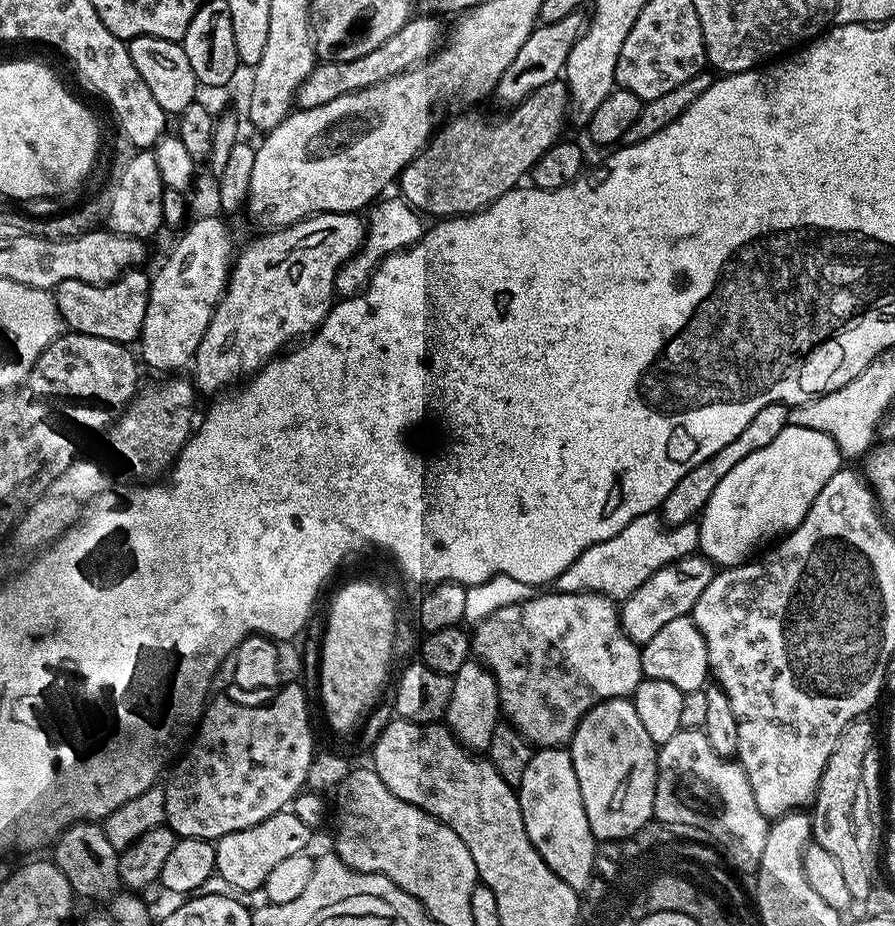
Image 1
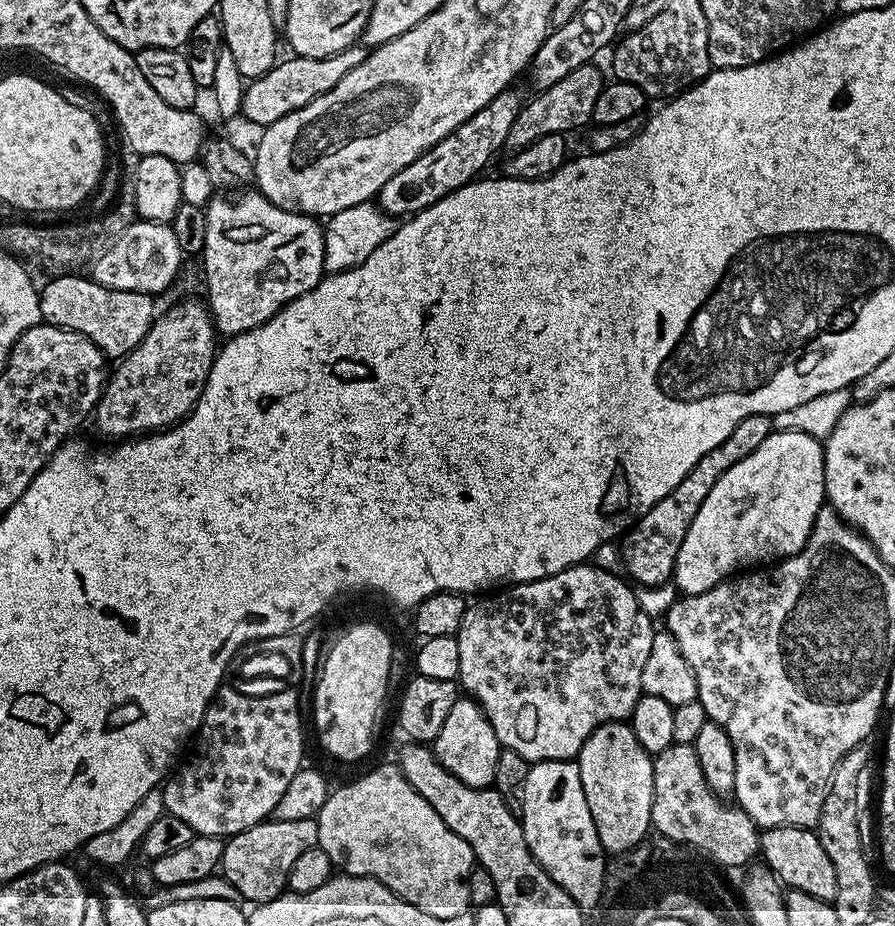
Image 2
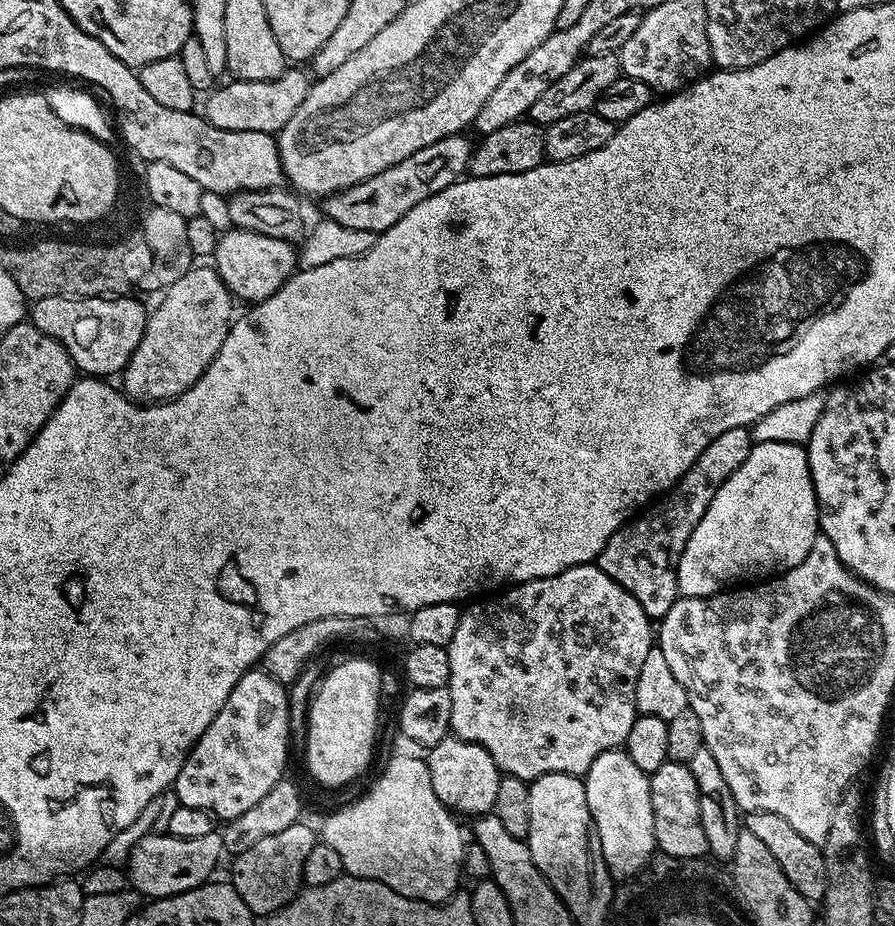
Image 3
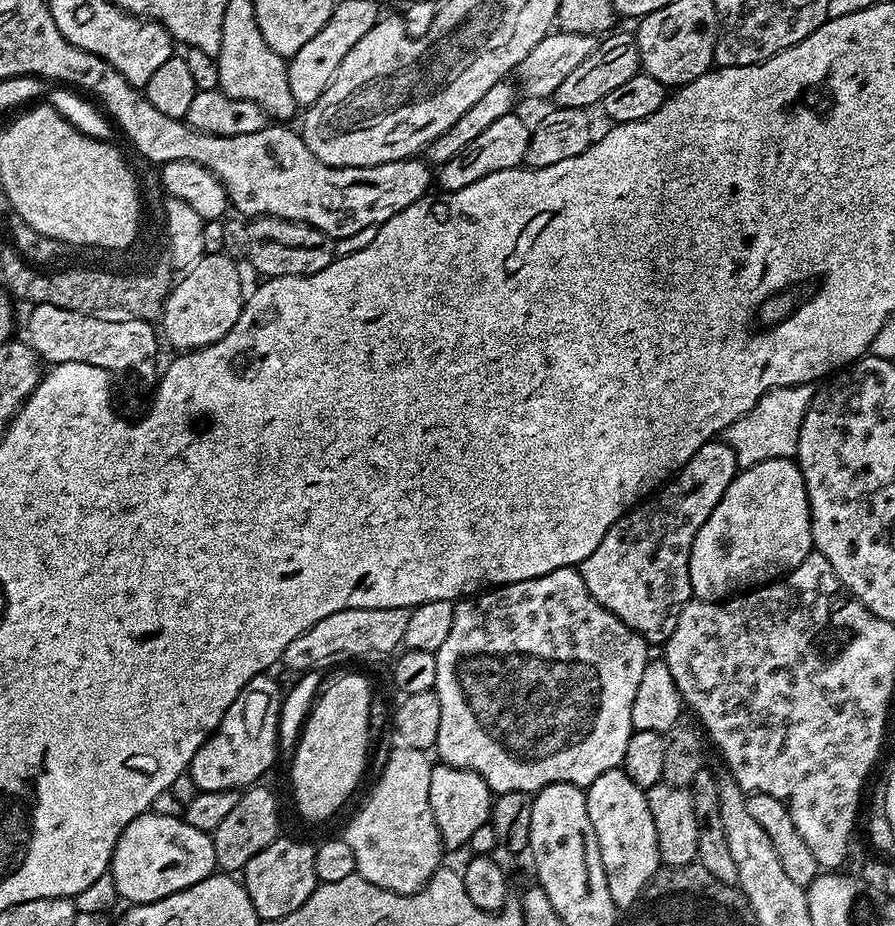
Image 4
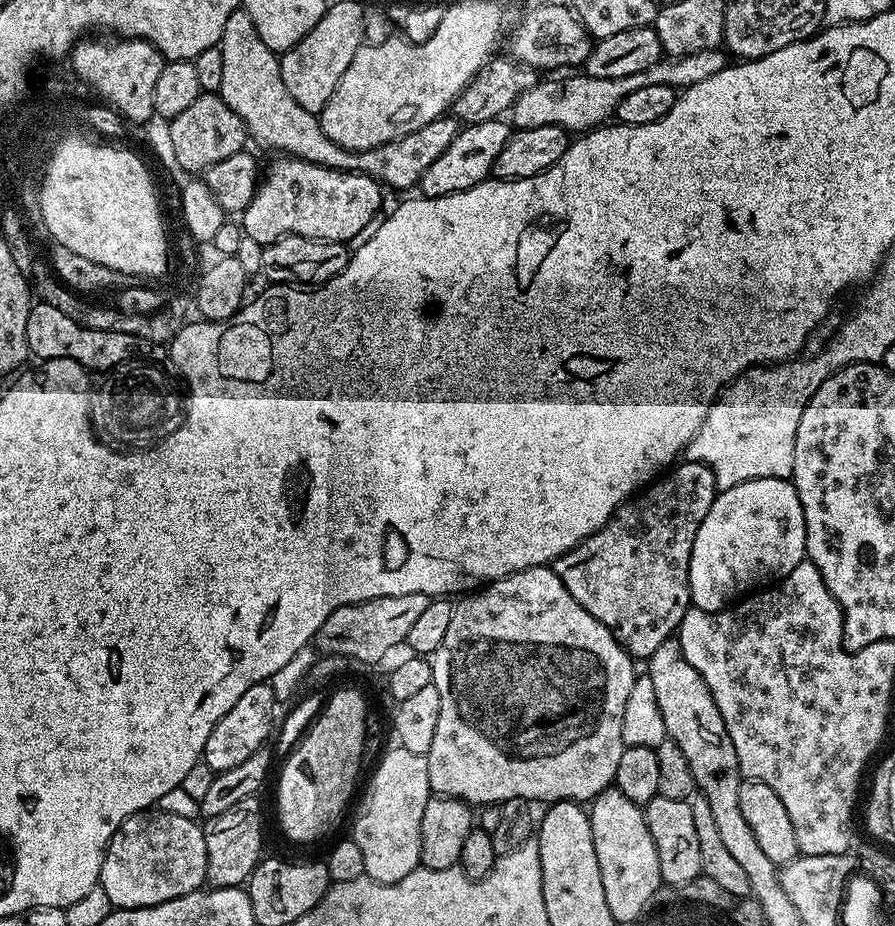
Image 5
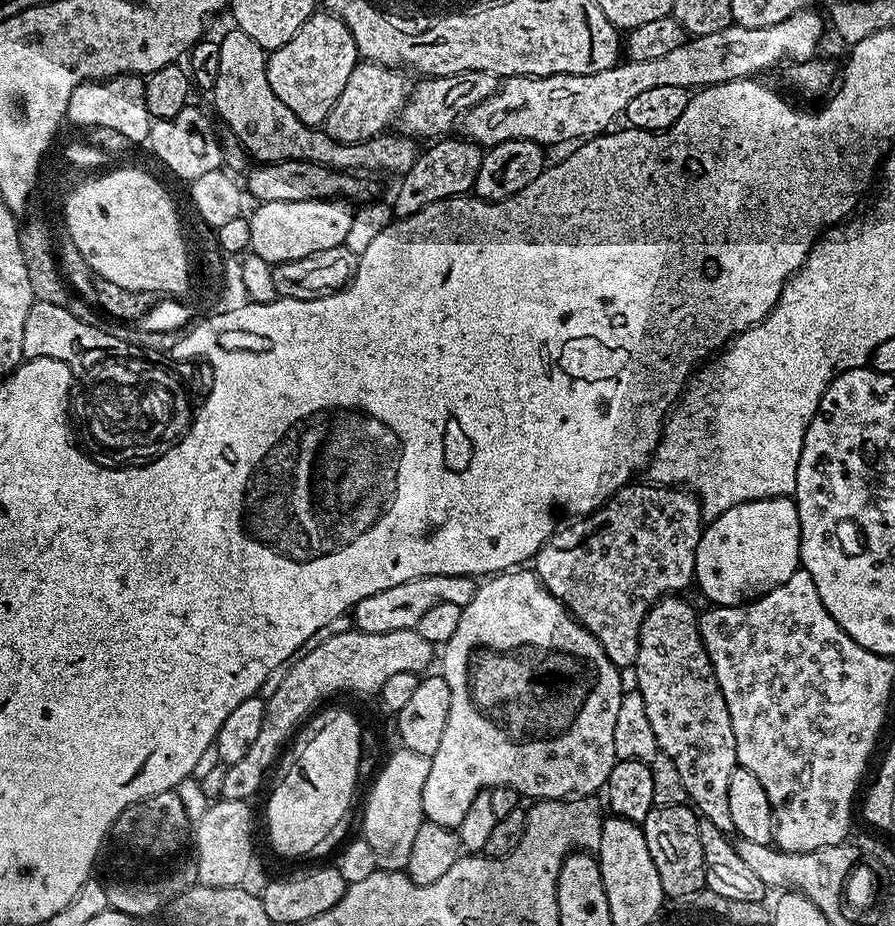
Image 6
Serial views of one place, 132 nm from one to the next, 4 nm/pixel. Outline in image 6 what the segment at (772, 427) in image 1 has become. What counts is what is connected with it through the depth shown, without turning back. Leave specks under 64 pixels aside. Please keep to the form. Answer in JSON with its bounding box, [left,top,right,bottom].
[534,482,702,669]

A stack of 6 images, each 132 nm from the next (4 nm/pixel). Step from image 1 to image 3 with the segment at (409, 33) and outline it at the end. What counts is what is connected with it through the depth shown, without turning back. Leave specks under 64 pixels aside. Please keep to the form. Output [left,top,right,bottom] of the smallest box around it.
[202,66,313,134]

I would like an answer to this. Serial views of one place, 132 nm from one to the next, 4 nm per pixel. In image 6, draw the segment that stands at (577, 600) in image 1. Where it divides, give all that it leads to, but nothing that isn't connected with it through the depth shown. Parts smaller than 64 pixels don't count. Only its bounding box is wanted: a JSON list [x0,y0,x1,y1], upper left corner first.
[422,570,626,829]

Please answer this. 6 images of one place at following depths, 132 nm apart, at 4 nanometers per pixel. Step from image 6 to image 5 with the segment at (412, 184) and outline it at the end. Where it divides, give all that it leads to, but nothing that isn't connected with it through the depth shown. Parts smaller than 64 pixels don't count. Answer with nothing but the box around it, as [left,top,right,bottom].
[418,118,513,198]

